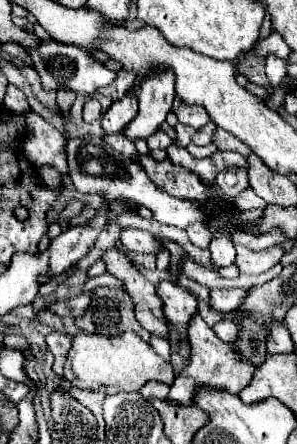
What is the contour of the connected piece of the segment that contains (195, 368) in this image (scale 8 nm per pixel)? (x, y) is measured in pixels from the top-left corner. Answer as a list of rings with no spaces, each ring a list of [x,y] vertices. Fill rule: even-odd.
[[[198,316],[194,318],[194,322],[190,324],[190,340],[194,344],[194,358],[188,364],[188,368],[174,380],[168,400],[170,402],[178,402],[178,404],[192,404],[194,398],[194,390],[198,386],[214,386],[214,388],[222,388],[222,390],[234,390],[234,394],[240,394],[240,390],[244,386],[248,386],[248,382],[252,380],[254,372],[256,372],[256,364],[252,364],[250,360],[244,360],[234,346],[222,342],[210,326],[206,326],[206,322]]]

